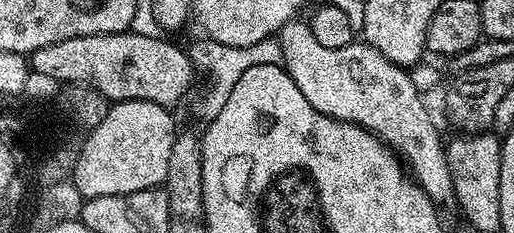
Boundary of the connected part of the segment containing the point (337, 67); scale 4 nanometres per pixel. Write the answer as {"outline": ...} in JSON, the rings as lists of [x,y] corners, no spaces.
{"outline":[[[304,20],[286,23],[280,30],[278,41],[280,54],[284,57],[284,69],[292,77],[294,84],[298,84],[298,92],[302,92],[302,96],[306,96],[306,100],[314,104],[318,112],[339,122],[353,122],[355,126],[361,126],[363,130],[369,130],[371,134],[387,142],[406,167],[407,173],[415,178],[422,192],[426,192],[426,196],[436,203],[437,207],[444,208],[447,202],[453,201],[445,143],[440,143],[440,134],[432,123],[432,114],[424,107],[425,99],[418,92],[411,73],[405,67],[386,60],[386,56],[382,56],[378,48],[363,40],[353,40],[346,44],[346,48],[325,48],[318,44],[314,32]]]}

